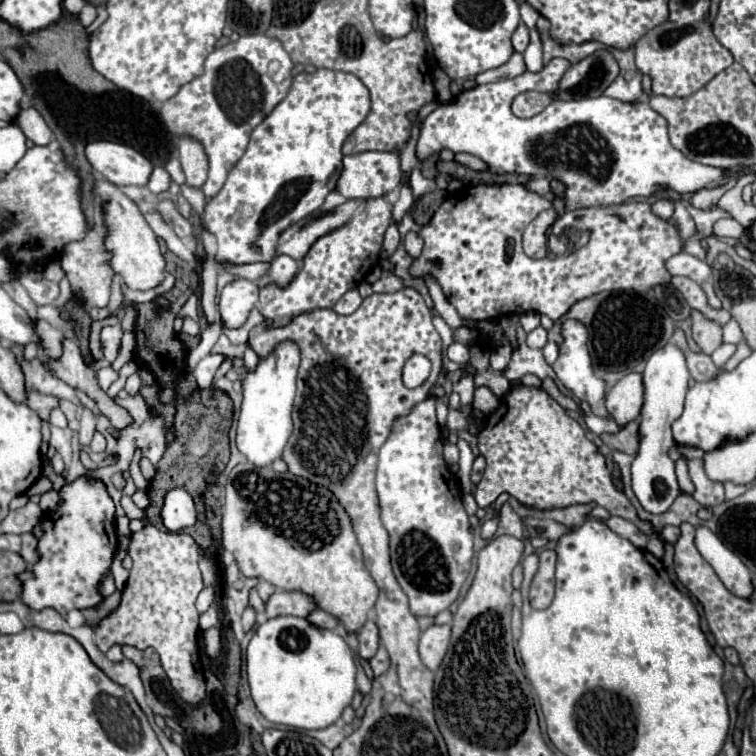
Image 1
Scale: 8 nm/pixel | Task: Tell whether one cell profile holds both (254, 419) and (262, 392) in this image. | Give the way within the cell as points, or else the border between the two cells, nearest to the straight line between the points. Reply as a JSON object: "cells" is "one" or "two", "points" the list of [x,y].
{"cells":"one","points":[[260,406]]}

